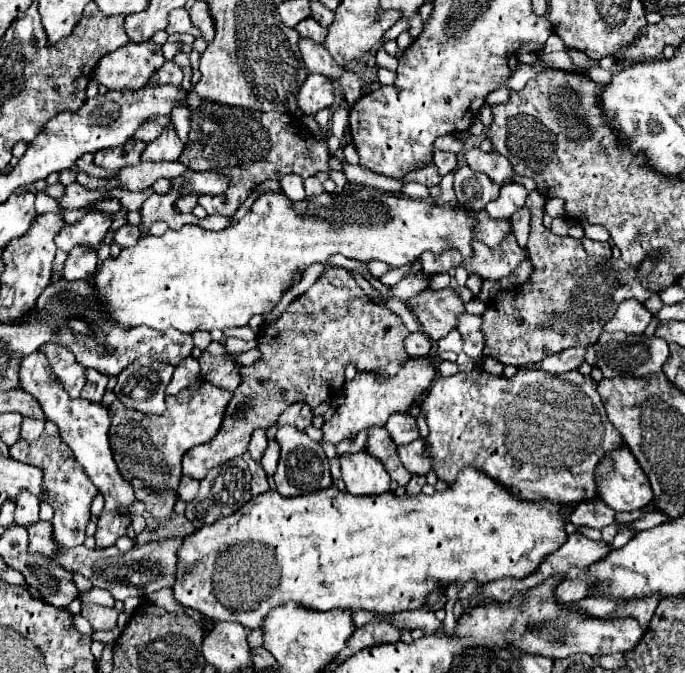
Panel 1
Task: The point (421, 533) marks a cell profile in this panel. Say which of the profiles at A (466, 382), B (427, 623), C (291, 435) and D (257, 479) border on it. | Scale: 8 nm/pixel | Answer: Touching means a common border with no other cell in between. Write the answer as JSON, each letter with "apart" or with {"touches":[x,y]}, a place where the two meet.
{"A":{"touches":[503,486]},"B":{"touches":[405,610]},"C":{"touches":[302,494]},"D":{"touches":[261,494]}}

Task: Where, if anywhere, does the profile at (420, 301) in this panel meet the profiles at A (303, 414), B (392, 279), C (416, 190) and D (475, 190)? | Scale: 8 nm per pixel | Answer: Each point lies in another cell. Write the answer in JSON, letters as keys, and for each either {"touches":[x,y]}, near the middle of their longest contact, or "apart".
{"A":"apart","B":"apart","C":"apart","D":"apart"}

